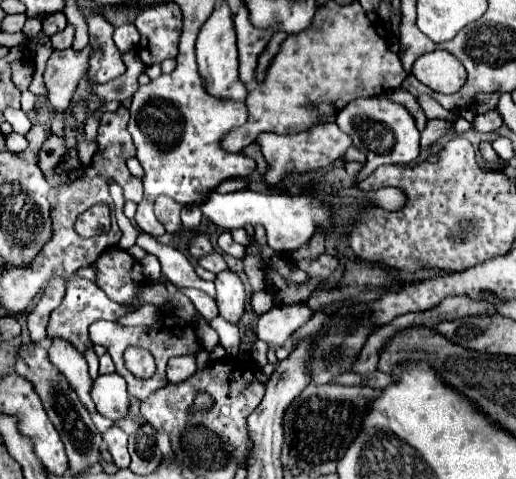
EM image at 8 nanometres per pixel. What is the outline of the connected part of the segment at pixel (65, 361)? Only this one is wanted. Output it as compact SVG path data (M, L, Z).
M54 339L50 349L50 359L54 365L58 365L58 369L64 371L66 379L70 381L70 385L76 389L80 401L86 405L86 409L90 413L96 413L96 407L94 407L94 401L90 397L90 389L92 389L92 379L88 375L88 365L86 365L86 359L82 355L76 353L74 347L66 345L64 339Z

